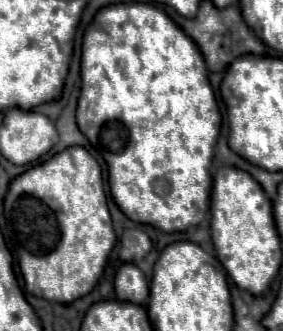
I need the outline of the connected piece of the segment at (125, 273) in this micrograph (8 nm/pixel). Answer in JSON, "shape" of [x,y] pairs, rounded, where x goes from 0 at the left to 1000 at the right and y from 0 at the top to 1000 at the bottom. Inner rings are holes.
{"shape":[[[435,798],[406,828],[406,888],[428,912],[470,918],[519,918],[527,900],[527,858],[505,822],[477,798]]]}

